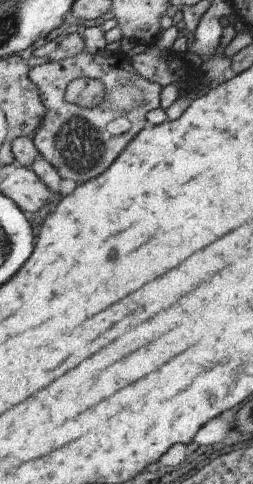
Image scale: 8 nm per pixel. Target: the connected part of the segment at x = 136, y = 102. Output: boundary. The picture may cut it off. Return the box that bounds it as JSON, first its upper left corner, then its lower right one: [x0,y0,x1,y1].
[31,51,163,185]

